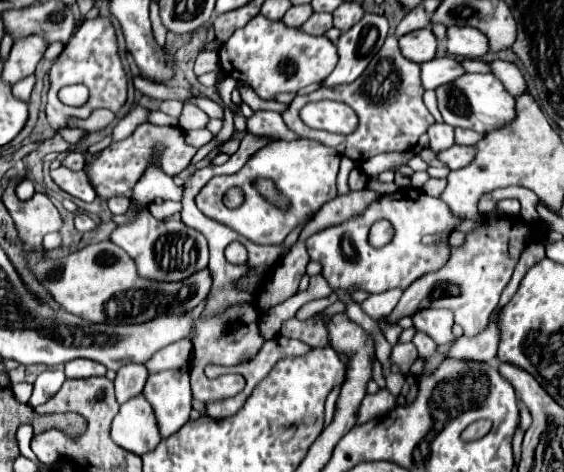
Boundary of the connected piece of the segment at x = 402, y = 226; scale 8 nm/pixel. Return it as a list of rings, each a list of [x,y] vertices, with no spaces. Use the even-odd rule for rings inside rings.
[[[409,187],[409,189],[399,189],[393,195],[379,197],[375,203],[371,203],[367,213],[355,217],[349,223],[319,231],[307,241],[307,251],[311,260],[321,263],[323,267],[321,275],[327,279],[329,287],[334,292],[339,289],[345,289],[345,291],[355,289],[355,291],[379,294],[395,287],[405,290],[421,275],[439,269],[449,257],[449,245],[425,247],[421,243],[423,235],[451,233],[455,227],[459,227],[459,231],[465,233],[477,227],[481,219],[483,215],[479,215],[473,221],[463,221],[463,223],[455,221],[455,217],[451,215],[451,211],[441,199],[429,197],[423,191]],[[381,219],[391,221],[395,229],[393,239],[387,243],[387,259],[385,255],[379,255],[379,249],[375,249],[367,237],[371,226]]]

